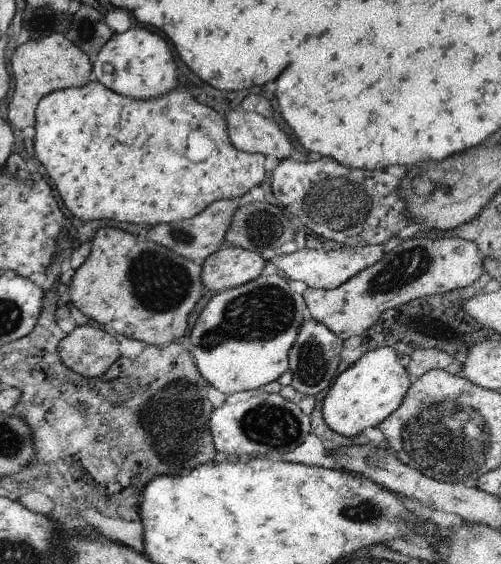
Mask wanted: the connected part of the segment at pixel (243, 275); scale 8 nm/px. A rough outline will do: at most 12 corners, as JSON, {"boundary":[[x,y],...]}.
{"boundary":[[223,247],[201,265],[205,291],[257,279],[267,261],[243,247]]}

